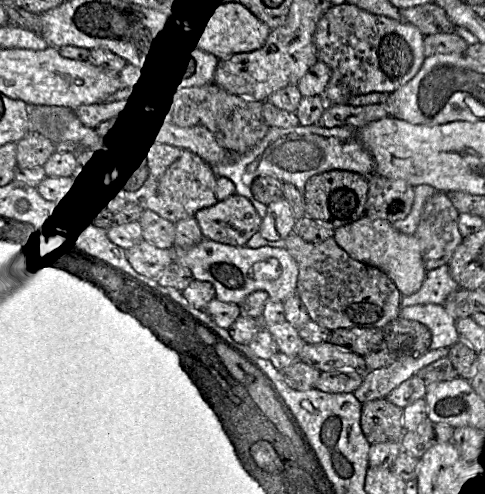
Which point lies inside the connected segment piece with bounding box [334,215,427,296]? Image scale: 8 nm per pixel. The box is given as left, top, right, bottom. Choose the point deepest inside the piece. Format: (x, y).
(375, 242)

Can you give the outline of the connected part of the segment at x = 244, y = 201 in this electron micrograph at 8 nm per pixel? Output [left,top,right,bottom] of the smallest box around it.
[195,195,263,246]

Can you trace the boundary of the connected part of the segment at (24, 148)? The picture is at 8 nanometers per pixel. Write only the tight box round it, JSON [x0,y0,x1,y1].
[16,132,54,168]

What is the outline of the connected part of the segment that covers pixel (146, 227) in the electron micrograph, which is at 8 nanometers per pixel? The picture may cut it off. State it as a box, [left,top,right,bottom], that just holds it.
[140,210,176,249]

